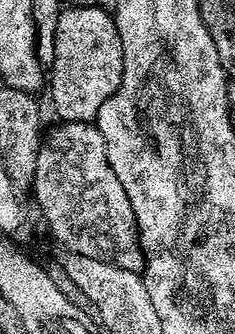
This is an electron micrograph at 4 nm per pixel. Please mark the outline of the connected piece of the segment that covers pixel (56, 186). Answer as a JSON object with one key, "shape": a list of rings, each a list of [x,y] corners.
{"shape":[[[61,122],[56,126],[58,128],[53,128],[50,130],[50,132],[48,129],[48,131],[44,133],[41,142],[41,149],[37,155],[37,161],[35,162],[35,178],[33,179],[31,195],[37,199],[37,204],[39,207],[41,207],[39,210],[40,217],[42,219],[46,218],[46,216],[51,216],[51,218],[53,218],[53,214],[57,214],[57,218],[63,222],[63,210],[61,210],[61,208],[57,208],[57,206],[65,206],[63,202],[77,202],[77,200],[81,200],[83,196],[87,196],[89,200],[93,198],[93,200],[95,200],[95,204],[99,204],[99,210],[107,210],[107,208],[111,208],[111,210],[119,210],[119,212],[123,212],[123,214],[133,212],[131,210],[131,202],[127,202],[127,190],[123,190],[123,186],[119,182],[119,178],[115,178],[115,170],[111,170],[111,162],[107,162],[107,146],[103,142],[103,134],[99,134],[96,123],[90,122],[88,124],[80,124],[79,122],[71,122],[70,124],[67,124]]]}

